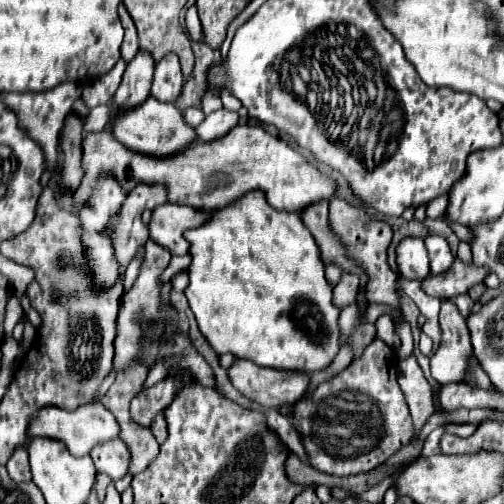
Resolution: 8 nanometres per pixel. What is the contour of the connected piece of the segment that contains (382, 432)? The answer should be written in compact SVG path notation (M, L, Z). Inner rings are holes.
M376 338L370 346L364 348L360 358L354 360L346 370L342 370L332 380L320 384L314 392L302 398L294 410L294 430L298 432L302 446L310 464L324 474L332 476L350 476L358 474L354 470L370 472L376 466L384 464L392 454L396 454L402 446L406 446L414 438L412 416L404 398L404 392L398 384L398 368L396 368L396 354L386 342Z

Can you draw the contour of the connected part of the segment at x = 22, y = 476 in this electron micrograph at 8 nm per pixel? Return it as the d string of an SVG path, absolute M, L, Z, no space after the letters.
M16 448L6 462L6 470L14 482L28 482L30 480L30 466L28 466L28 456L26 448Z

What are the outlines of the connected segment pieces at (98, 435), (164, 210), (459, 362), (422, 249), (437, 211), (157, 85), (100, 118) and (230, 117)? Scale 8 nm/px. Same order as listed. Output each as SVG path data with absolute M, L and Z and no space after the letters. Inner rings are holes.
M100 402L82 404L74 412L66 412L56 406L46 406L46 408L38 410L34 416L30 416L30 426L28 426L30 440L34 440L34 438L60 440L66 444L66 448L72 456L84 456L90 452L90 448L94 448L94 444L102 444L116 436L118 436L118 422Z
M162 204L152 212L150 238L156 244L162 244L174 256L184 256L190 250L190 242L184 238L184 232L198 228L212 218L212 210L198 210L182 204Z
M442 300L440 330L440 346L430 358L432 378L440 384L468 382L468 362L472 358L470 334L466 332L464 316L450 300Z
M406 238L400 242L398 250L398 268L400 274L408 280L424 280L430 276L430 258L422 238Z
M448 194L438 196L436 200L432 200L432 202L428 204L426 216L428 216L428 218L440 218L440 216L446 212L446 206L448 206Z
M164 56L156 70L154 70L154 80L152 80L152 92L150 96L164 100L164 102L176 102L176 98L182 92L182 72L180 72L180 62L176 56Z
M96 106L96 108L92 108L90 116L84 122L84 130L86 132L102 132L102 130L106 130L108 116L110 116L110 108L108 106Z
M222 108L206 116L204 122L196 128L196 132L198 132L198 138L202 140L216 140L216 138L222 138L236 124L238 124L238 114Z

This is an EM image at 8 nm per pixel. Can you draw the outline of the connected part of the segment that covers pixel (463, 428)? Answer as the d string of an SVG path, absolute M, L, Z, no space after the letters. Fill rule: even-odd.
M446 424L446 430L450 432L450 434L456 434L456 436L462 436L462 438L466 438L466 436L472 436L474 432L476 432L476 424Z

